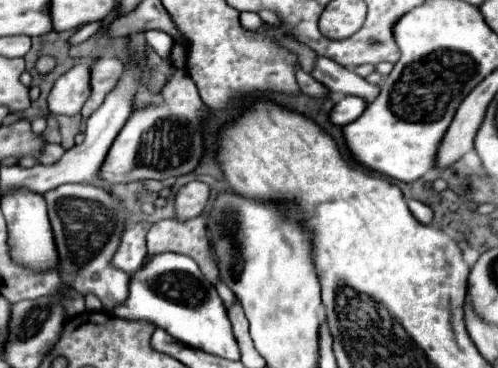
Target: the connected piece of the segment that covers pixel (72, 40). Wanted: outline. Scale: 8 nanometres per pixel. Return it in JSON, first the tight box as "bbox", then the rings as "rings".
{"bbox":[69,21,101,45],"rings":[[[97,21],[97,23],[89,23],[89,25],[83,25],[83,27],[79,27],[71,37],[69,37],[69,45],[79,45],[79,43],[83,43],[85,39],[89,39],[93,33],[97,33],[101,29],[101,23]]]}

